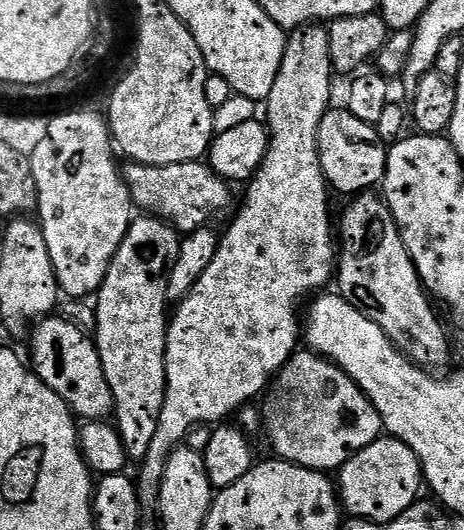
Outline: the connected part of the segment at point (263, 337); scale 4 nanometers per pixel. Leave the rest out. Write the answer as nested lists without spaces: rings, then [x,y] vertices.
[[[311,25],[299,27],[297,31],[289,32],[286,40],[286,52],[284,61],[280,65],[280,73],[276,77],[276,85],[272,85],[272,93],[264,101],[266,107],[265,122],[268,124],[268,134],[270,136],[270,148],[266,151],[264,161],[258,166],[258,172],[254,178],[249,180],[245,188],[246,200],[242,203],[242,208],[238,211],[238,216],[234,219],[234,224],[227,229],[226,235],[221,236],[216,257],[212,257],[212,265],[204,269],[201,277],[194,282],[194,287],[177,304],[178,312],[173,312],[166,328],[166,396],[164,397],[164,407],[160,409],[160,421],[156,429],[156,437],[152,437],[152,445],[148,449],[144,466],[146,475],[153,481],[161,480],[162,469],[166,465],[166,459],[173,453],[174,448],[183,442],[182,439],[197,423],[217,424],[225,415],[230,415],[234,410],[245,408],[249,399],[254,399],[262,390],[271,386],[272,380],[278,375],[279,371],[286,366],[292,355],[294,355],[297,343],[300,343],[300,315],[298,319],[298,306],[302,303],[305,295],[313,296],[323,289],[331,286],[332,280],[336,275],[336,239],[330,236],[330,207],[326,204],[326,191],[328,184],[318,156],[318,130],[320,121],[326,116],[326,112],[331,110],[330,103],[330,75],[335,74],[334,67],[330,63],[330,33],[325,26]]]

